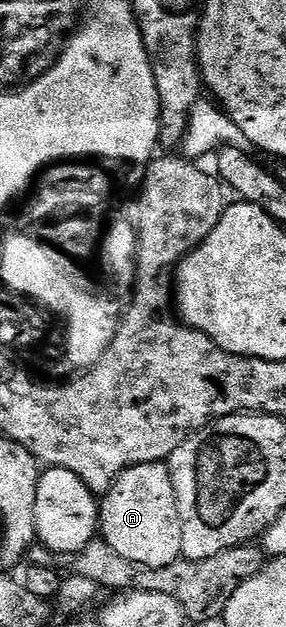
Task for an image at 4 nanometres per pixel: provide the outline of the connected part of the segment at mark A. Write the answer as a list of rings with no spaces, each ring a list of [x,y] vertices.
[[[156,461],[125,469],[99,501],[100,536],[123,559],[148,569],[167,567],[181,557],[181,516],[168,464]]]

